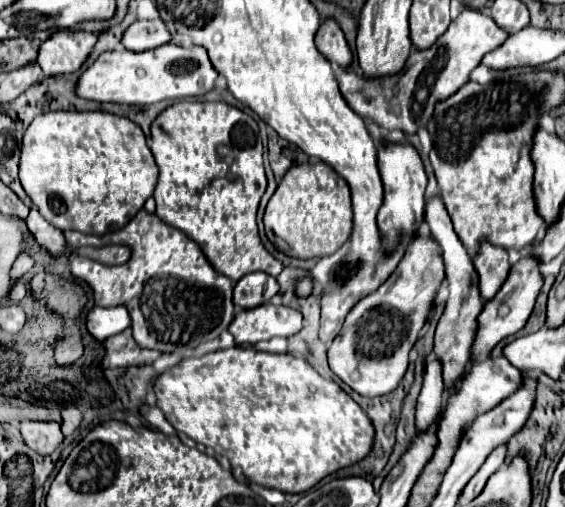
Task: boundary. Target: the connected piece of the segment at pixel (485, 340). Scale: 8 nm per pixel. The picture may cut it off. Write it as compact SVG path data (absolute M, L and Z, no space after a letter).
M526 254L522 256L510 270L510 276L508 280L504 282L504 286L500 288L500 292L494 296L494 300L486 302L484 304L484 310L478 318L478 334L476 334L476 342L474 342L474 348L472 348L472 362L478 354L490 354L492 348L506 336L510 334L516 334L528 320L530 312L534 310L534 302L536 302L536 296L540 292L544 284L544 278L542 278L542 272L540 272L540 260L534 256L534 254Z

